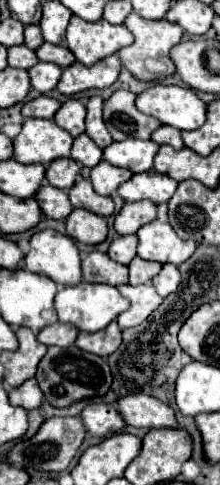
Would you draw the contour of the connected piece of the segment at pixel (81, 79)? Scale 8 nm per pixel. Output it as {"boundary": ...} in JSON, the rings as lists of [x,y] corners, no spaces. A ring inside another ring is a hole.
{"boundary":[[[116,55],[106,57],[98,61],[92,67],[86,67],[82,63],[74,63],[62,71],[58,91],[62,95],[74,95],[86,89],[104,89],[110,87],[118,75],[120,75],[120,59]]]}

